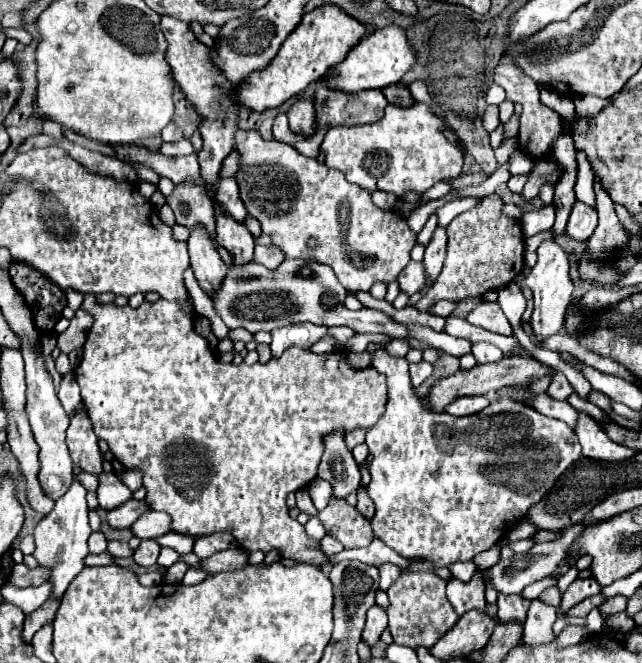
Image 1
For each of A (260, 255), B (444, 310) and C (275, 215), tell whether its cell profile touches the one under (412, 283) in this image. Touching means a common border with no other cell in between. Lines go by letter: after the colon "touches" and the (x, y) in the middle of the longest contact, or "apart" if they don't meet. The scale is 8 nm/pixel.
A: apart
B: apart
C: touches (402, 271)

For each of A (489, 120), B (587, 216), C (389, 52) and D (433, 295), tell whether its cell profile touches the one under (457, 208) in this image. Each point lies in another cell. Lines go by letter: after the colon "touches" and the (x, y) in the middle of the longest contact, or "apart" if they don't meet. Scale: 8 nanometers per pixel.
A: apart
B: apart
C: apart
D: touches (462, 213)

